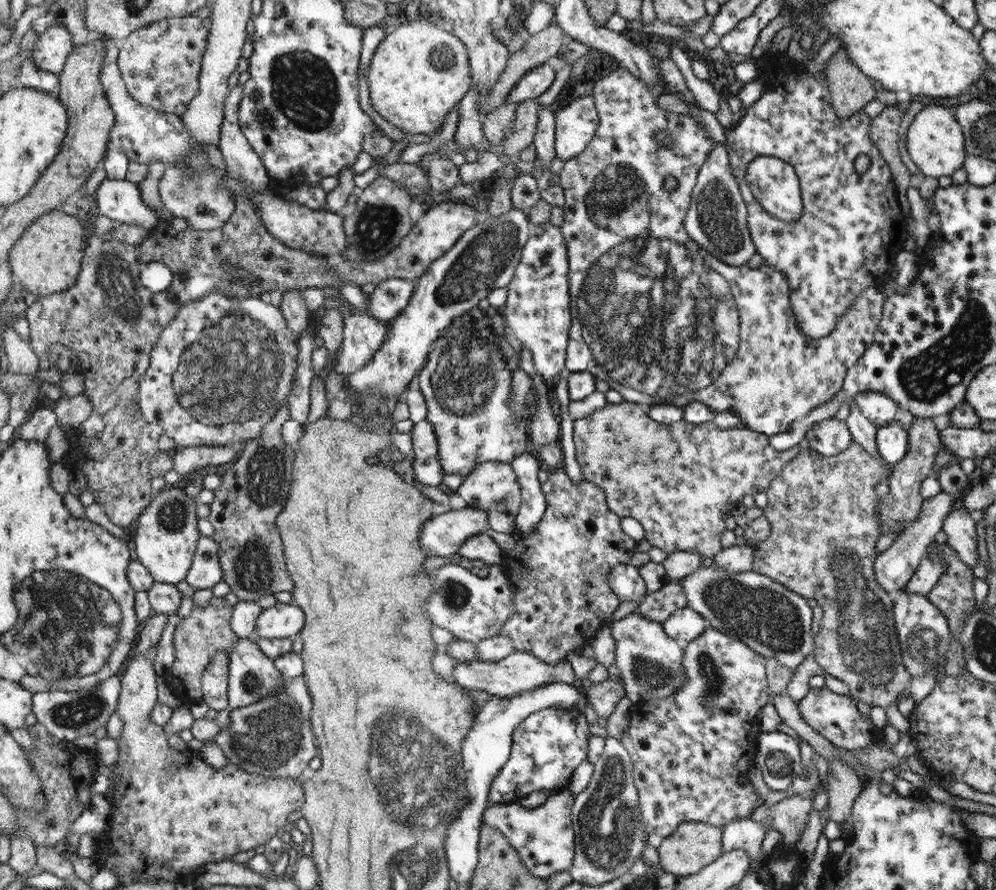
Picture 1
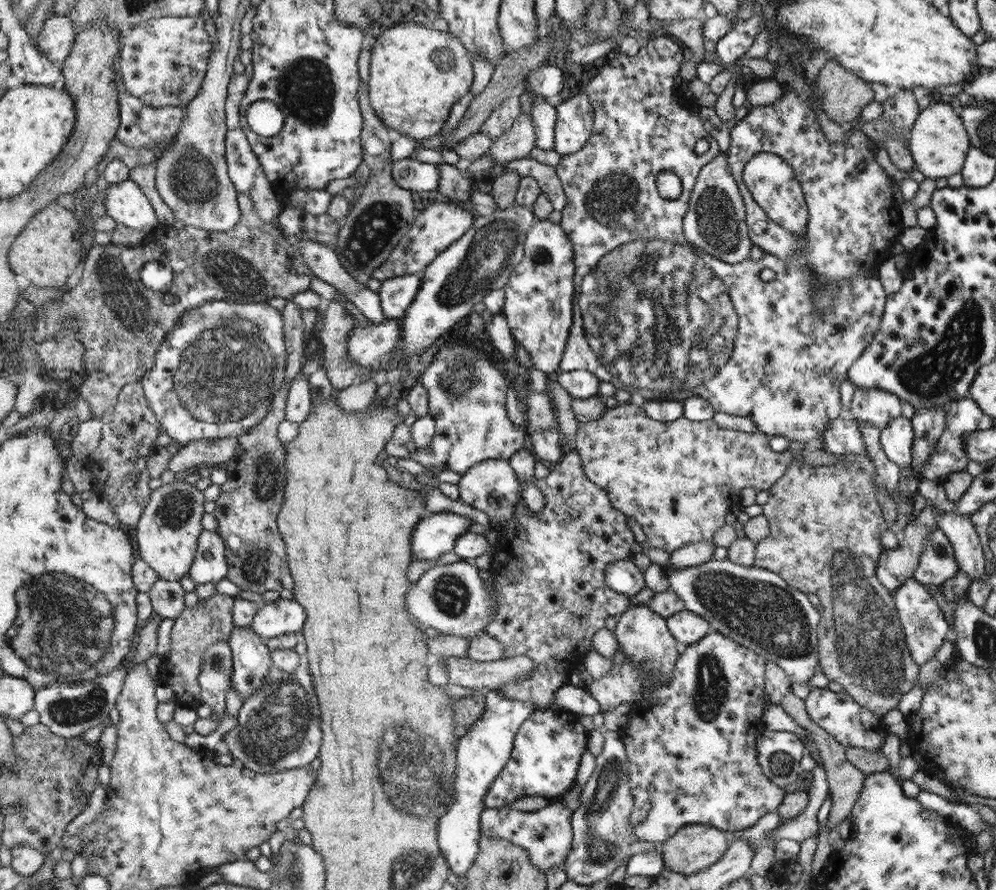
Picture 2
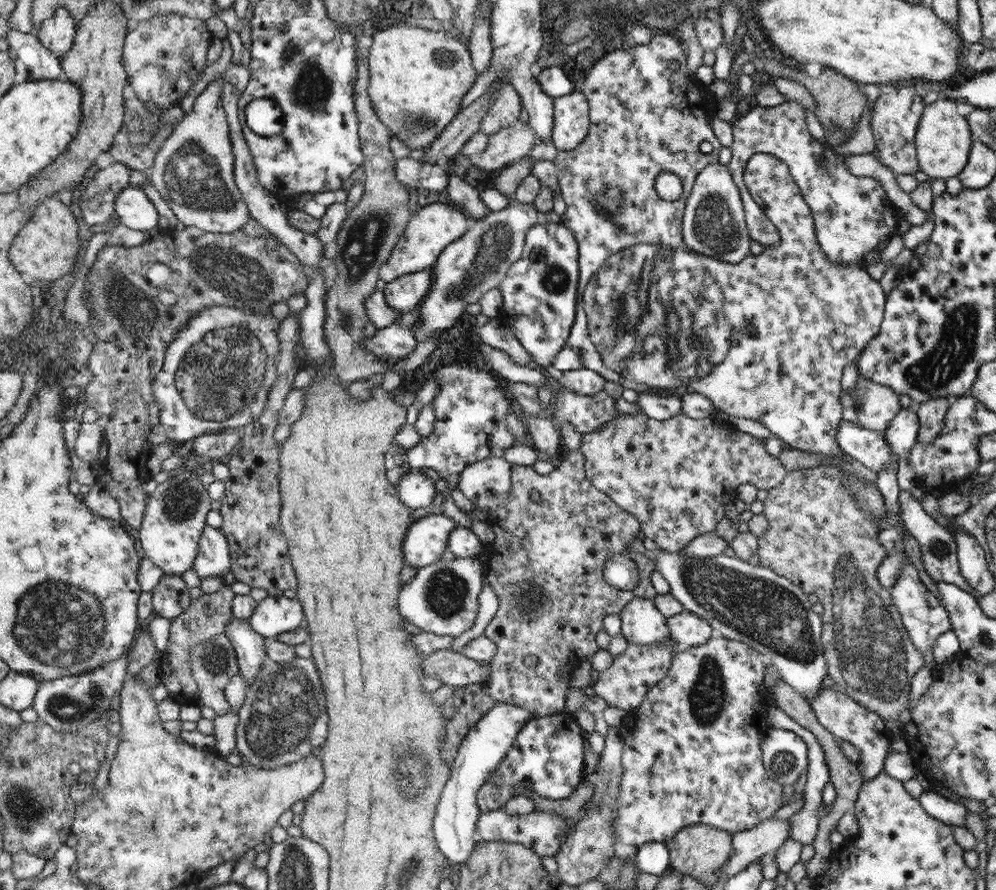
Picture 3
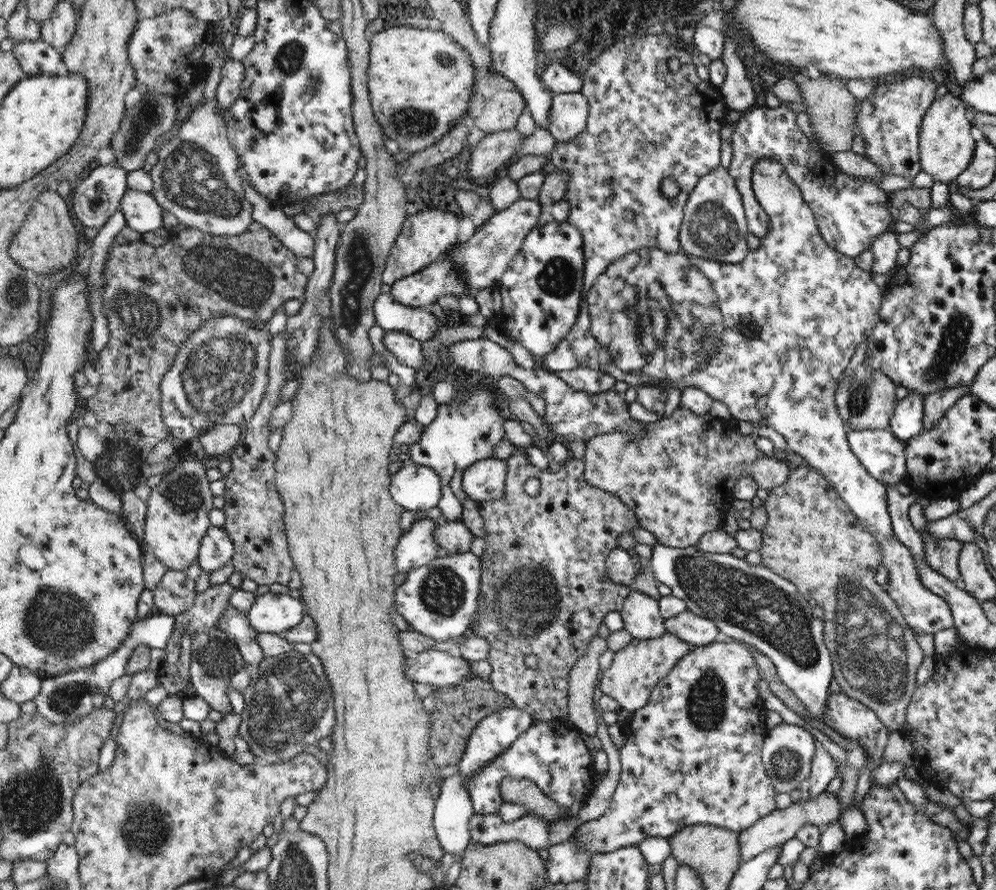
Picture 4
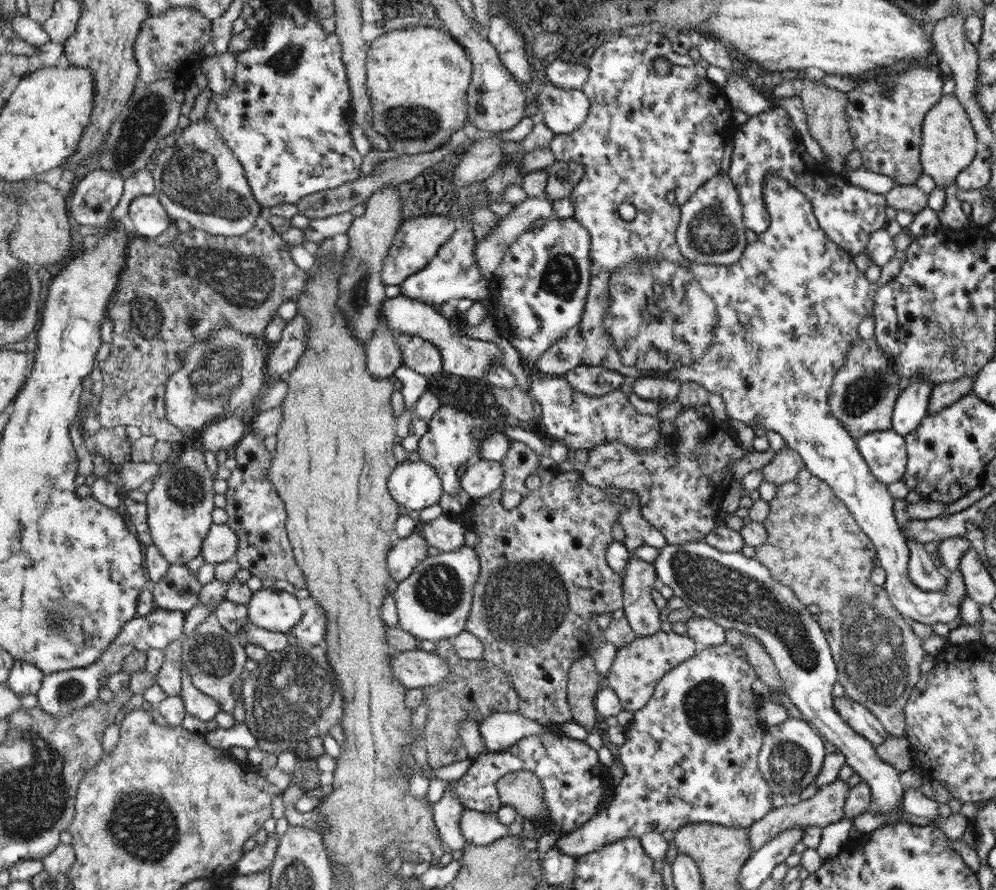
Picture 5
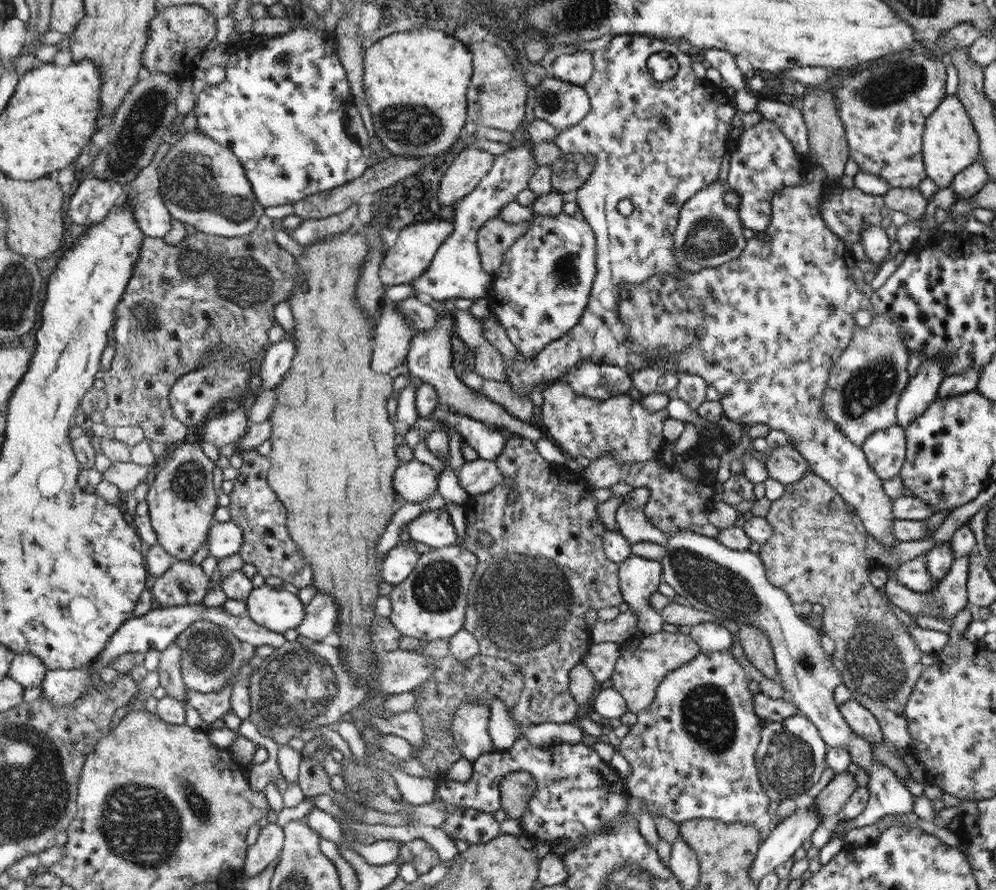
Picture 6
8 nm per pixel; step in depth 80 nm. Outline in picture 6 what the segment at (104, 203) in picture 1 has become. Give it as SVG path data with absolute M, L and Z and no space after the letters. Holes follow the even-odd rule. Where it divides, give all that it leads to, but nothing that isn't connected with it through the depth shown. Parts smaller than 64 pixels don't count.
M160 194L139 202L135 215L146 237L163 238L172 228L173 218Z

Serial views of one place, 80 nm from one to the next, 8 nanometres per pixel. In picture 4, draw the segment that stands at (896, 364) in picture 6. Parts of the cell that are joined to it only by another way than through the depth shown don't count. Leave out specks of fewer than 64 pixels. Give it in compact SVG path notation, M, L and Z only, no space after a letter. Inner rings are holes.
M867 356L854 375L843 375L837 386L836 401L840 416L845 420L848 429L886 430L895 414L896 384L879 370L871 370L867 365Z

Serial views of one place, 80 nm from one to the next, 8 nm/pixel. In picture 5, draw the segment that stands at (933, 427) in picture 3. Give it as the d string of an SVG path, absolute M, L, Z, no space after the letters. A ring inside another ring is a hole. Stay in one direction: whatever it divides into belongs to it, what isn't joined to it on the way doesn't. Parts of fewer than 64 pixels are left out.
M968 376L960 380L934 385L931 390L927 414L936 414L947 409L963 396L972 393L975 384L973 380L974 377Z

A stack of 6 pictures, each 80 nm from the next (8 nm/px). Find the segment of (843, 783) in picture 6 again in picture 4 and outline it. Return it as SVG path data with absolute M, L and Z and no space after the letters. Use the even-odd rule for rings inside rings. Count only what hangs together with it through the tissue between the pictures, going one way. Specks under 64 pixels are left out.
M826 791L808 801L792 803L786 809L777 808L772 814L755 822L750 829L739 832L738 846L740 847L741 862L752 860L770 848L782 846L788 839L795 836L803 824L810 823L820 827L838 821L846 809L841 806L836 793L827 793Z

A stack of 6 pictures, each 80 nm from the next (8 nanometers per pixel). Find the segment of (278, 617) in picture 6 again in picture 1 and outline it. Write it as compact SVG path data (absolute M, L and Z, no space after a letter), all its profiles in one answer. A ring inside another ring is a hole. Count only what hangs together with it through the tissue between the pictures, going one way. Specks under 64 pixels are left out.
M277 602L268 609L263 609L256 625L256 636L265 639L282 639L296 636L296 632L303 630L304 613L302 607L295 603Z

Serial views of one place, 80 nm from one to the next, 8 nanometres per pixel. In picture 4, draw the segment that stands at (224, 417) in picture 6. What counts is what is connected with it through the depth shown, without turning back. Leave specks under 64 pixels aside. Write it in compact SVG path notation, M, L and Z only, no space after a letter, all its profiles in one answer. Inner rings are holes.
M218 424L209 428L200 438L200 446L206 456L226 454L238 446L243 438L242 424Z

